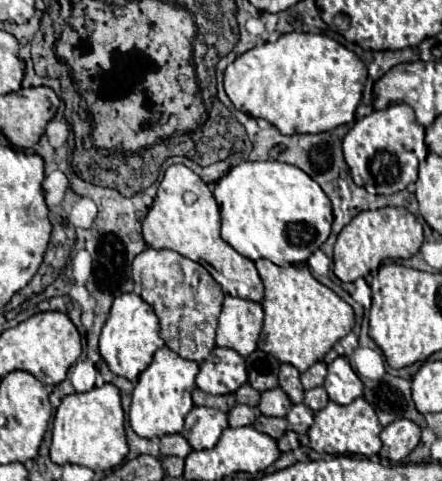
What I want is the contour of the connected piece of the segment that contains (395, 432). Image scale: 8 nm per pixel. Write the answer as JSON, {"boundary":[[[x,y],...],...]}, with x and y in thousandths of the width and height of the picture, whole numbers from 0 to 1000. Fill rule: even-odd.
{"boundary":[[[900,871],[900,875],[882,879],[864,896],[860,909],[864,909],[864,921],[869,921],[869,946],[887,963],[905,963],[946,925],[946,917],[950,917],[950,892],[928,871]]]}

